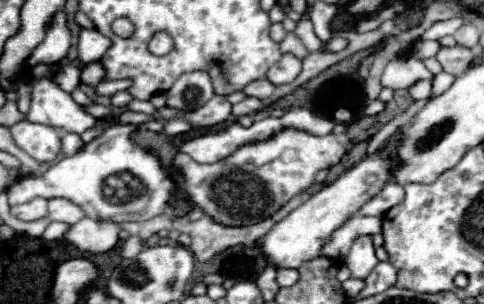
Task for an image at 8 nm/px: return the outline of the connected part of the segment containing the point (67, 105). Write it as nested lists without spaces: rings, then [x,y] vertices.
[[[41,78],[33,86],[31,96],[31,110],[27,120],[53,126],[61,132],[75,132],[83,134],[87,128],[95,124],[95,118],[79,106],[71,94],[63,92],[55,82],[49,78]]]

